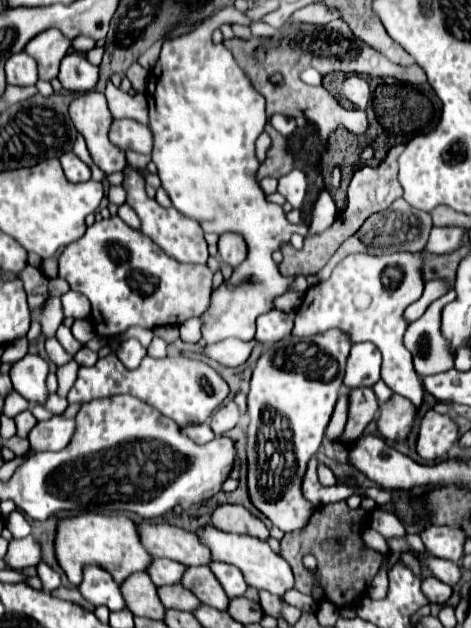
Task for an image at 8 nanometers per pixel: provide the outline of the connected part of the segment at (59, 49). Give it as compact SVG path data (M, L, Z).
M47 29L47 31L35 35L27 43L25 53L37 61L39 79L51 81L57 77L59 63L67 55L69 47L71 47L71 41L65 35L61 35L61 31Z

